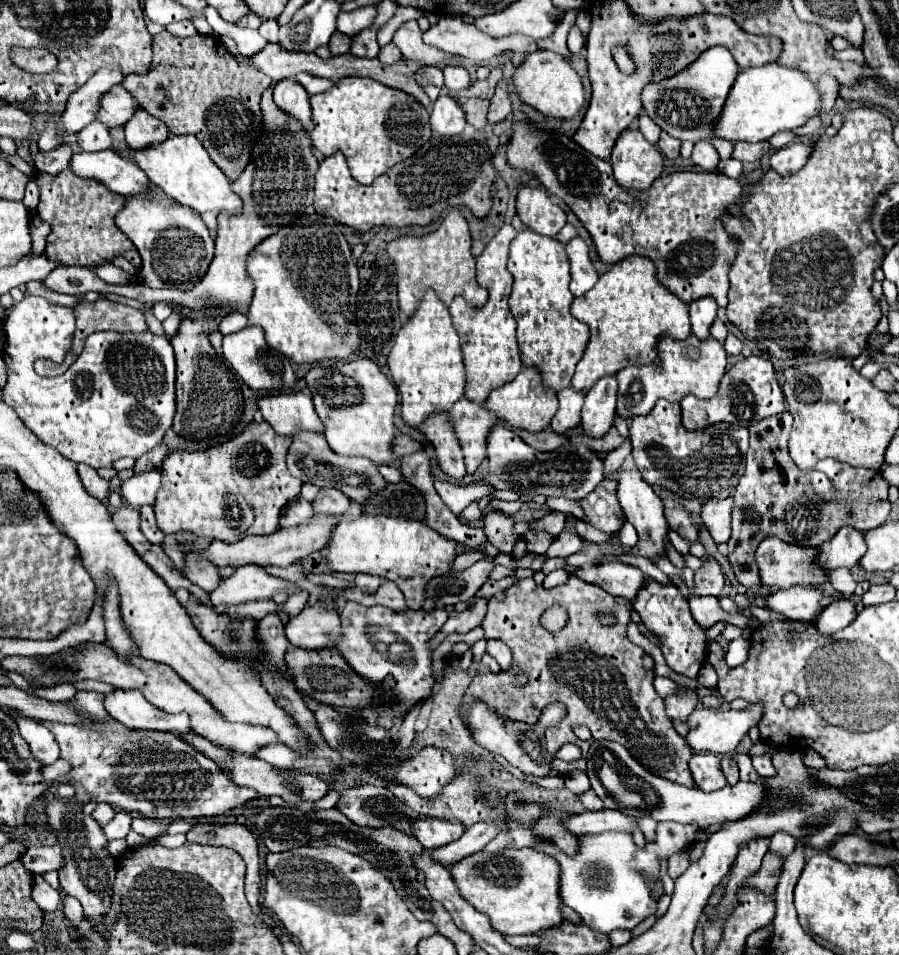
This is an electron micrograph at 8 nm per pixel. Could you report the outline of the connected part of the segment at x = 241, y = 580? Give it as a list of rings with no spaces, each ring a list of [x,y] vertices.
[[[243,565],[235,569],[233,575],[223,577],[219,589],[211,591],[211,603],[215,605],[215,611],[221,613],[221,607],[227,605],[241,605],[253,599],[271,599],[271,593],[281,587],[289,587],[291,595],[299,591],[297,587],[291,587],[289,581],[265,573],[259,565]]]

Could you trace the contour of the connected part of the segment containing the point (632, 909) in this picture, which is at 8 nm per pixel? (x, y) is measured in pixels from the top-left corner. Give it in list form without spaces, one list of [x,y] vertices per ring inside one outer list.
[[[661,821],[655,829],[655,839],[647,841],[645,847],[637,847],[633,837],[627,833],[597,833],[579,835],[579,853],[567,857],[559,853],[555,845],[535,837],[527,827],[511,829],[511,847],[525,849],[537,847],[559,863],[559,889],[563,903],[575,909],[583,923],[591,929],[611,933],[613,929],[635,929],[643,919],[657,911],[657,903],[651,899],[649,881],[659,879],[659,865],[663,859],[689,849],[697,841],[697,832],[705,830],[697,825],[683,825],[677,821]]]

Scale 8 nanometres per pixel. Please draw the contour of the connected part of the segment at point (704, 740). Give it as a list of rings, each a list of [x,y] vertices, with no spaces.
[[[749,705],[749,709],[745,711],[715,711],[715,709],[695,709],[691,713],[691,717],[687,719],[689,725],[689,733],[685,737],[687,745],[695,751],[707,751],[707,753],[733,753],[737,743],[741,741],[743,735],[747,735],[747,731],[759,723],[759,717],[763,715],[763,705]]]

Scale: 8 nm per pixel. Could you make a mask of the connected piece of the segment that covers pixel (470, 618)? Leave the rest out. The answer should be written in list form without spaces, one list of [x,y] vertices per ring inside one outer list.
[[[479,599],[477,605],[473,609],[465,609],[465,611],[451,611],[447,623],[443,625],[443,631],[440,631],[431,639],[429,647],[435,650],[451,633],[469,633],[475,627],[481,627],[483,619],[487,613],[487,601]]]

